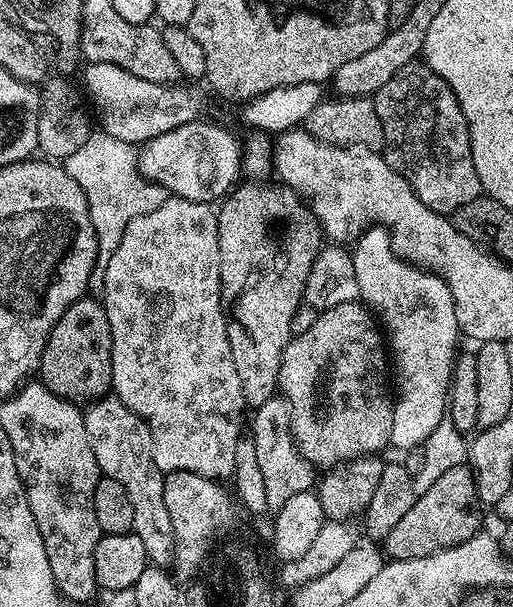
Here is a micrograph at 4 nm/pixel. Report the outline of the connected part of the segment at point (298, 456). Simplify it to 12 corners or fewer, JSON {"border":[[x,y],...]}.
{"border":[[291,407],[254,408],[249,446],[268,512],[316,486],[317,471],[291,435]]}

